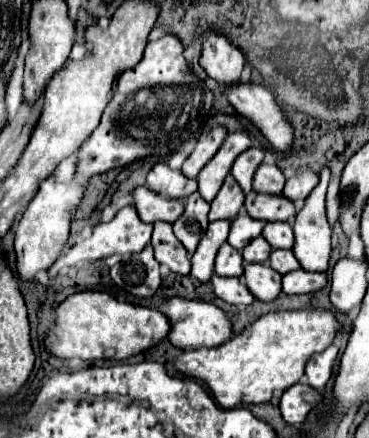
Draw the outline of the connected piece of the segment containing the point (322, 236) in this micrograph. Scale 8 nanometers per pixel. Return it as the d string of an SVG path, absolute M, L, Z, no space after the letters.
M321 168L321 180L295 216L293 254L303 270L325 272L331 254L331 226L325 216L325 192L329 184L329 168Z

